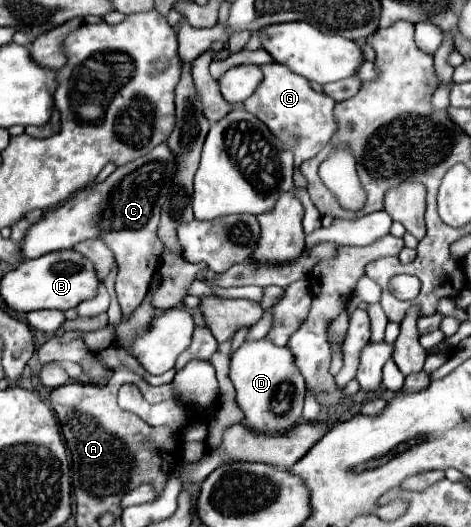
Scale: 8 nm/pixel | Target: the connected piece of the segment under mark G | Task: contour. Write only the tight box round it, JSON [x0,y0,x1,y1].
[245,63,337,169]

